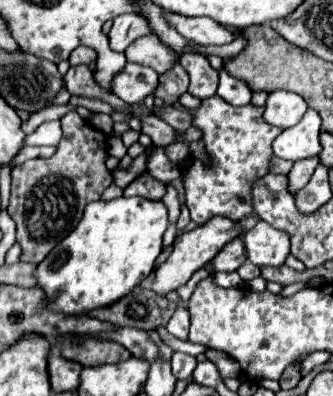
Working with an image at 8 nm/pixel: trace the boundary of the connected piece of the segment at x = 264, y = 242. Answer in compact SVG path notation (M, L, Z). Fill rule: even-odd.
M260 220L252 230L248 230L242 240L246 248L246 258L258 268L262 266L278 268L290 254L288 234L272 228L270 224L264 224L264 220Z

